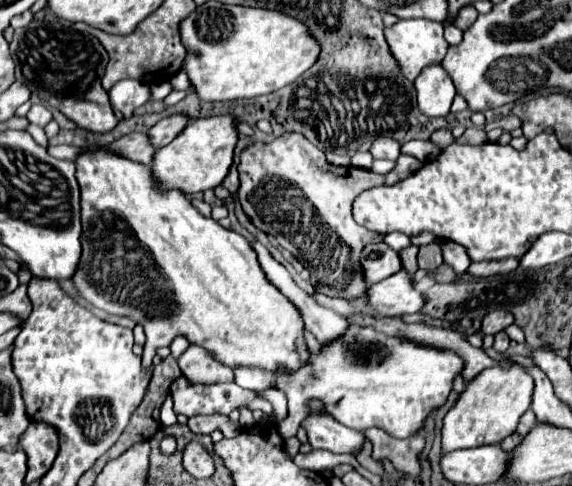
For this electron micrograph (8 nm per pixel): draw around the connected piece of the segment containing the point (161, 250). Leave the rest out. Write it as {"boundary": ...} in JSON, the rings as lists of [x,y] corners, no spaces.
{"boundary":[[[101,145],[79,153],[75,167],[75,177],[81,187],[83,257],[73,283],[95,307],[145,325],[145,367],[151,367],[155,351],[169,347],[177,335],[185,335],[191,343],[205,347],[229,367],[245,365],[277,373],[279,365],[299,369],[305,363],[309,351],[303,339],[301,315],[293,303],[267,281],[245,237],[223,229],[215,219],[203,217],[181,191],[159,191],[151,167],[115,151],[109,153],[109,149]]]}

